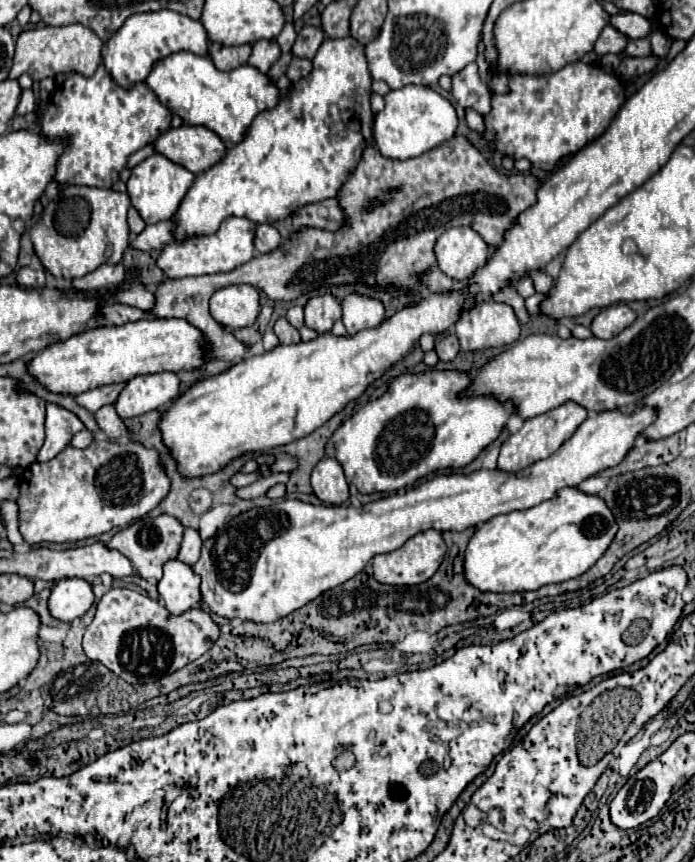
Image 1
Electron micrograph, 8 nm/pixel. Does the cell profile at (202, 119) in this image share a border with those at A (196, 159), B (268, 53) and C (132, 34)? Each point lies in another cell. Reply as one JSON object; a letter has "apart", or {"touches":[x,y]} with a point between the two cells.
{"A":{"touches":[208,129]},"B":{"touches":[256,68]},"C":{"touches":[173,53]}}

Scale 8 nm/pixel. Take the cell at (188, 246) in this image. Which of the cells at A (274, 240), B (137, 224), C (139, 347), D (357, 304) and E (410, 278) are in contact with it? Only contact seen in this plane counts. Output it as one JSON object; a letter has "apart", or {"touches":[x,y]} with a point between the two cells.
{"A":{"touches":[253,239]},"B":"apart","C":"apart","D":"apart","E":{"touches":[212,273]}}

